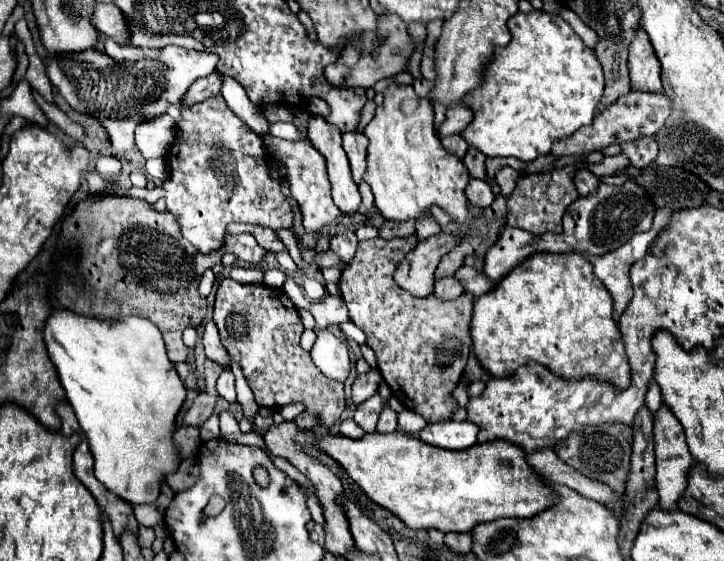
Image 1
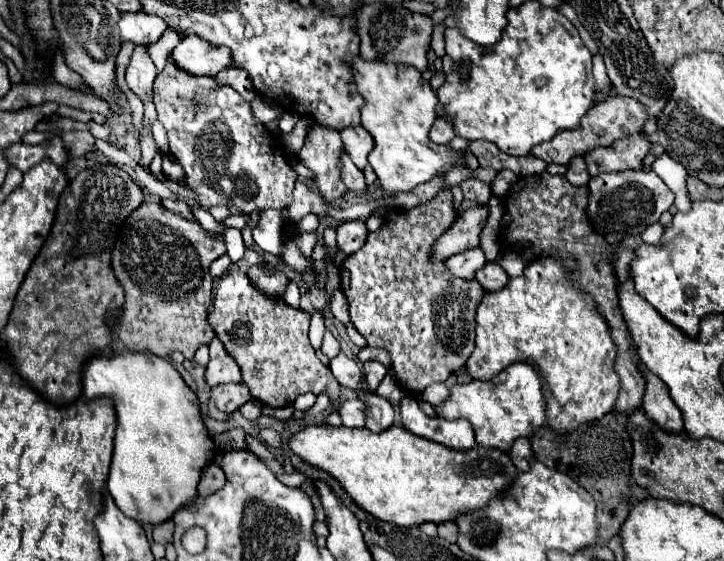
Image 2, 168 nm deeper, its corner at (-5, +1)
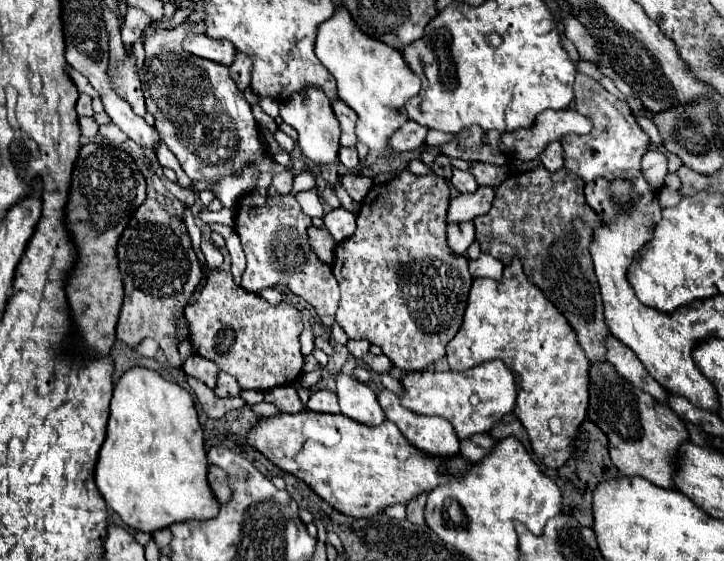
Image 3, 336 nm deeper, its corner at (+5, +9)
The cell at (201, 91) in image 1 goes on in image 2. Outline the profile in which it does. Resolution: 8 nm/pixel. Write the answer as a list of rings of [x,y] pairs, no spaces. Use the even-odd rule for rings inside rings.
[[[228,67],[228,69],[222,69],[220,75],[216,75],[218,83],[220,85],[228,85],[232,87],[234,91],[238,91],[246,101],[252,101],[256,97],[256,91],[252,87],[252,79],[250,75],[240,69],[240,67]]]

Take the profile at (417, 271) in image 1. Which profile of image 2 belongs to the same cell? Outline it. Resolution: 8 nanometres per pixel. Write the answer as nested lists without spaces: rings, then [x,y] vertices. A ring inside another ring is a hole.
[[[478,205],[460,213],[456,223],[436,241],[434,257],[446,261],[450,255],[476,247],[480,243],[480,233],[488,221],[488,213],[490,211],[486,205]]]

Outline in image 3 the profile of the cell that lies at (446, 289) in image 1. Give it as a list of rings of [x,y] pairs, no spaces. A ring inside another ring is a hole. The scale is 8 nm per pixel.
[[[452,223],[448,225],[448,247],[456,255],[466,255],[468,247],[474,241],[474,225],[472,223]]]

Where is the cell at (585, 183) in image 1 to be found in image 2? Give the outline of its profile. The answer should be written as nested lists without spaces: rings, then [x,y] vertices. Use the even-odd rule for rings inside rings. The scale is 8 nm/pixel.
[[[572,157],[572,161],[568,163],[568,171],[566,171],[566,179],[572,183],[572,185],[586,185],[590,175],[586,171],[586,165],[584,165],[584,159],[582,157]]]

